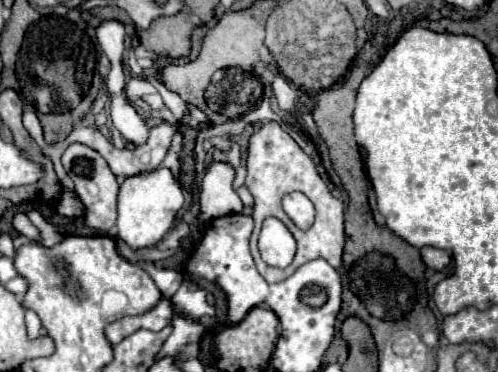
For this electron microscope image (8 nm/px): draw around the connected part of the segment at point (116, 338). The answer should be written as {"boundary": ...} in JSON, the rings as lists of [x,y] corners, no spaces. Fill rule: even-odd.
{"boundary":[[[119,319],[119,321],[115,321],[115,323],[107,329],[111,343],[119,343],[121,339],[125,339],[125,337],[129,335],[129,325],[133,325],[133,323],[135,323],[135,319]]]}

